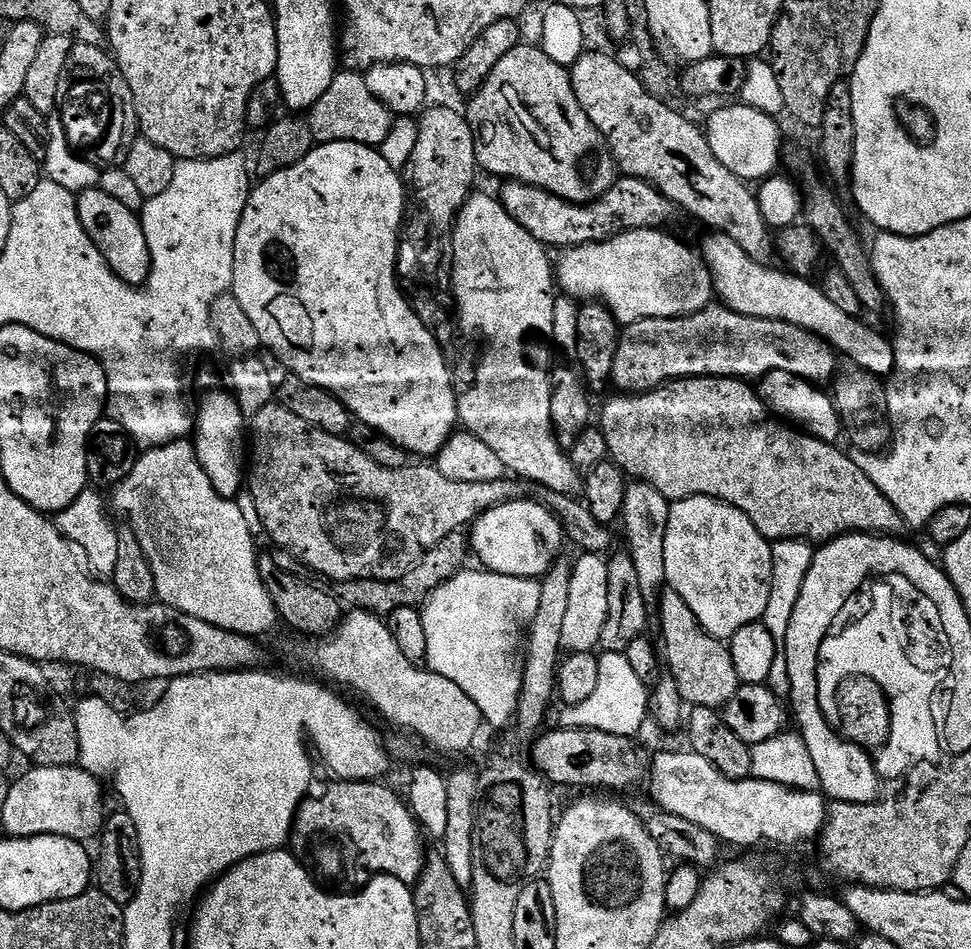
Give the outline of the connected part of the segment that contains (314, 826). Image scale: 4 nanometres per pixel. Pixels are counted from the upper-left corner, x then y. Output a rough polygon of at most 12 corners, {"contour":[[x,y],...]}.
{"contour":[[384,782],[305,799],[293,853],[333,840],[345,878],[420,879],[425,837]]}

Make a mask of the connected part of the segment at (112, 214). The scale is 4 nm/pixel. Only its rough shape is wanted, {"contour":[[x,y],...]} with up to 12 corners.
{"contour":[[99,186],[75,197],[82,230],[125,285],[148,279],[144,221]]}

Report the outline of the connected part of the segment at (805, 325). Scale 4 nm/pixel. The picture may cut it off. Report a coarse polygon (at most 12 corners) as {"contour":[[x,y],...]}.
{"contour":[[728,236],[702,255],[715,295],[743,316],[821,336],[875,376],[892,340],[833,306],[819,283],[754,262]]}

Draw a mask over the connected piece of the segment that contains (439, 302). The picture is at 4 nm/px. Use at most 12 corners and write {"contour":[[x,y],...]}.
{"contour":[[463,111],[419,117],[400,291],[436,330],[454,304],[452,228],[473,195]]}

